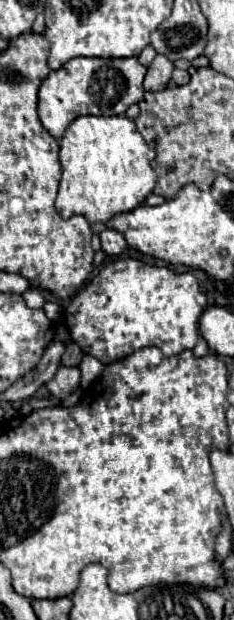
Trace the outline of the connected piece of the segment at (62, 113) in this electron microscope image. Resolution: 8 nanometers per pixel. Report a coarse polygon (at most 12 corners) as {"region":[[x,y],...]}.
{"region":[[77,57],[41,83],[37,113],[61,139],[79,115],[143,97],[133,57]]}

